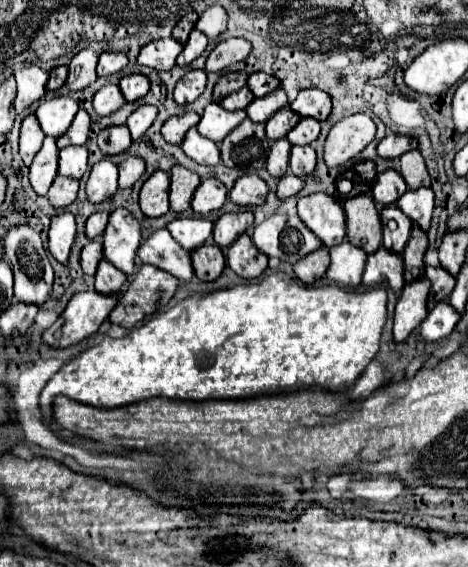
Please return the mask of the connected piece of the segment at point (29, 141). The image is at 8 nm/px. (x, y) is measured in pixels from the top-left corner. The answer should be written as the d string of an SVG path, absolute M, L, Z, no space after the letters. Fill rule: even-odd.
M35 115L25 117L25 121L21 125L21 137L19 137L19 155L21 155L21 159L23 159L25 165L31 165L33 157L41 149L43 137L45 135L41 133L41 127L37 125Z

